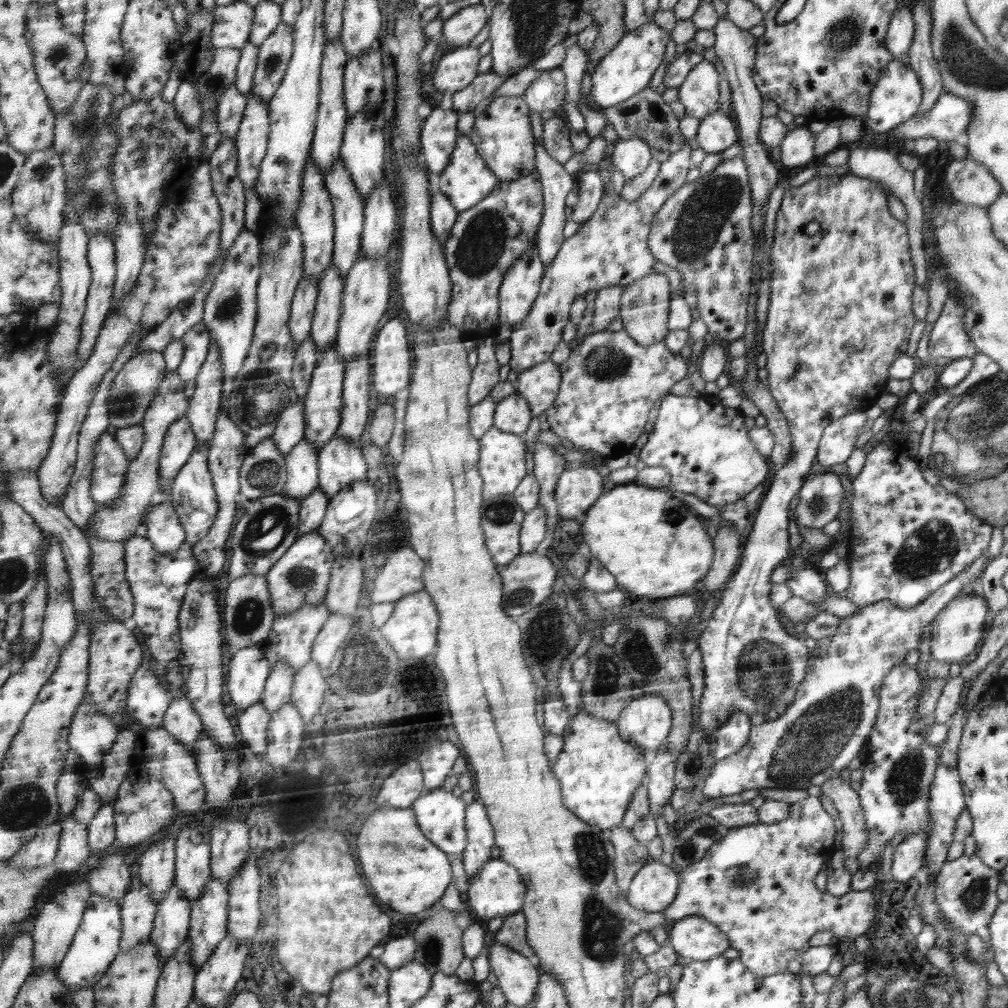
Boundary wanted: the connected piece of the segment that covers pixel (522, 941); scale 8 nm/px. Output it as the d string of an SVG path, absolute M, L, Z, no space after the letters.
M523 912L511 914L505 917L502 927L489 933L489 940L503 942L510 946L512 950L519 951L520 954L534 960L533 948L530 948L526 938L526 917Z

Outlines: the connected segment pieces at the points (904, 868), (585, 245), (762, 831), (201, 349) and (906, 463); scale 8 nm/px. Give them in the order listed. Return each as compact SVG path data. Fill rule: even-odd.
M914 833L896 846L892 858L892 880L908 882L925 865L927 837Z
M686 143L664 162L654 184L638 200L628 202L621 194L608 193L610 183L603 183L603 196L594 214L578 229L578 232L565 238L556 259L548 265L543 275L542 289L531 313L513 328L508 339L511 347L510 368L517 373L531 369L534 365L550 361L551 354L562 340L562 328L570 310L570 302L591 291L609 289L612 286L626 287L652 274L664 274L671 280L673 290L682 290L684 278L680 272L659 262L651 253L647 241L650 240L651 225L658 210L679 186L686 183L686 173L691 167L690 152L693 145Z
M808 796L799 802L790 804L790 812L788 817L782 821L774 823L758 823L754 825L747 825L736 829L730 829L726 836L720 842L713 844L707 853L698 862L692 863L683 870L679 870L681 874L681 884L679 886L678 896L675 898L673 904L664 909L665 918L668 922L679 921L684 917L694 917L696 915L702 918L708 919L710 922L715 923L724 934L731 941L731 947L740 952L739 960L744 963L744 966L754 974L762 976L770 976L780 974L780 972L786 972L788 968L788 962L796 956L796 952L809 944L808 940L811 940L810 936L815 936L816 933L822 933L823 930L829 930L836 937L836 942L849 942L854 937L866 934L867 930L875 922L875 917L878 916L878 902L874 898L870 890L864 890L861 892L848 892L844 897L834 897L832 894L828 894L824 890L818 890L814 886L814 878L816 874L822 870L822 866L828 862L828 858L832 856L837 850L834 850L834 836L836 836L836 828L834 828L834 822L832 822L832 816L824 812L822 804L820 804L820 797Z
M202 321L197 323L181 339L186 352L183 353L183 360L179 364L179 368L175 371L185 381L196 378L211 347L210 332L208 332L207 327Z
M892 434L866 455L862 470L853 480L851 526L849 528L850 582L845 600L858 606L890 601L900 608L912 608L924 602L938 588L956 578L989 548L993 526L972 514L954 493L924 478L920 458L912 454L911 441L896 441Z

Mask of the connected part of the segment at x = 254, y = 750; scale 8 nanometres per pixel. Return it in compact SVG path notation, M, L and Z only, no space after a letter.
M259 700L256 704L249 706L238 715L238 730L246 741L246 754L256 755L262 758L267 752L267 724L271 715Z

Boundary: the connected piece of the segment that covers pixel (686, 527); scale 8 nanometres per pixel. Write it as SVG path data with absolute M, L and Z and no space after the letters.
M638 482L612 485L585 514L580 532L591 557L600 561L614 575L619 588L626 588L638 596L654 600L688 595L700 580L706 578L714 562L715 543L710 542L702 522L686 512L678 498L668 496L662 489L647 487Z

